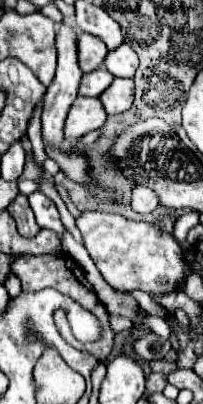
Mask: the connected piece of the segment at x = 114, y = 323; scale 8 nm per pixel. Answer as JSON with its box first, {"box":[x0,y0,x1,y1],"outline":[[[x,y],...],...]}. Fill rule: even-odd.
{"box":[110,315,133,333],"outline":[[[110,315],[110,326],[115,333],[122,331],[131,331],[133,324],[126,317]]]}

